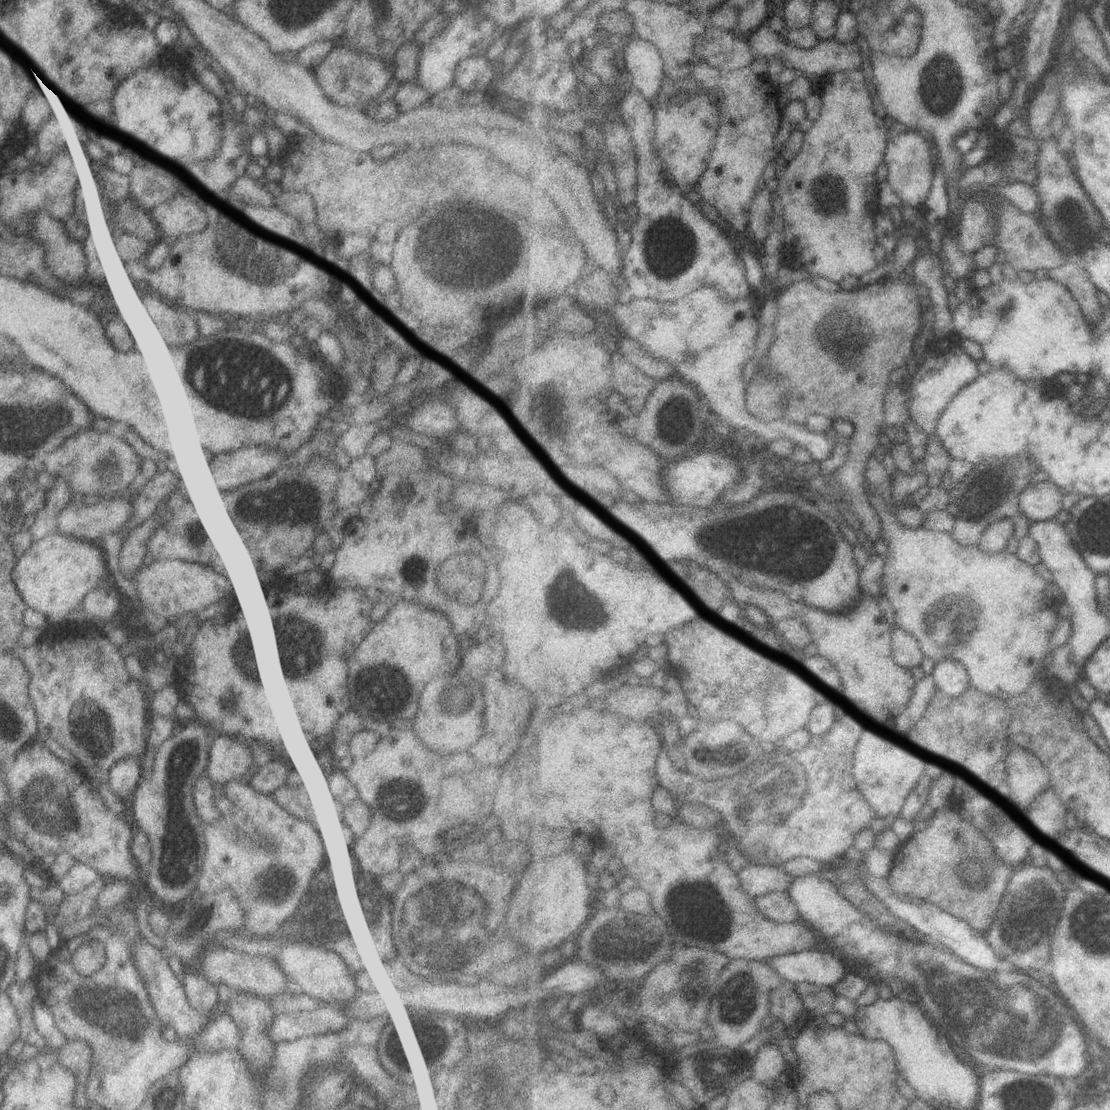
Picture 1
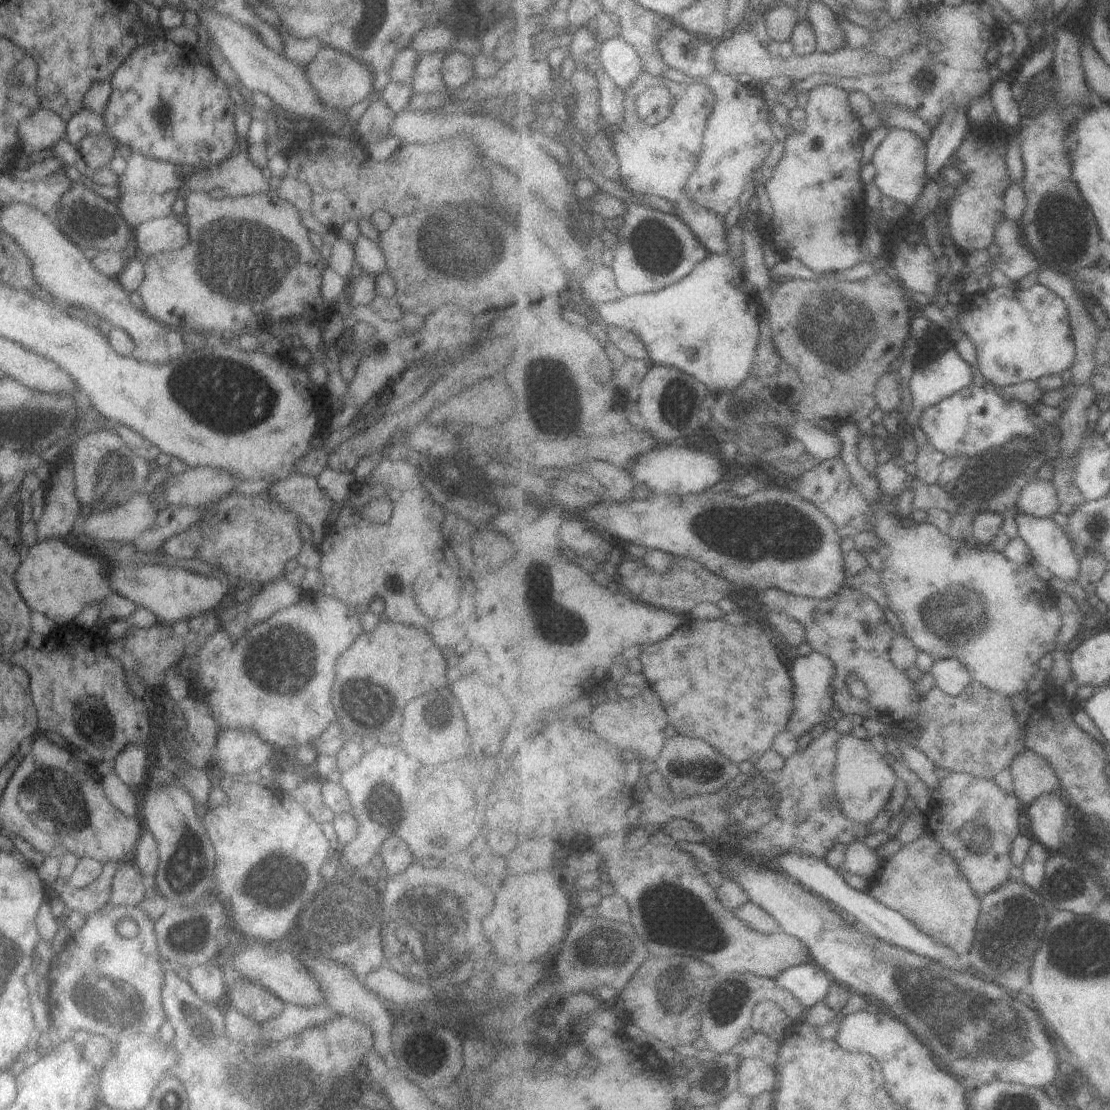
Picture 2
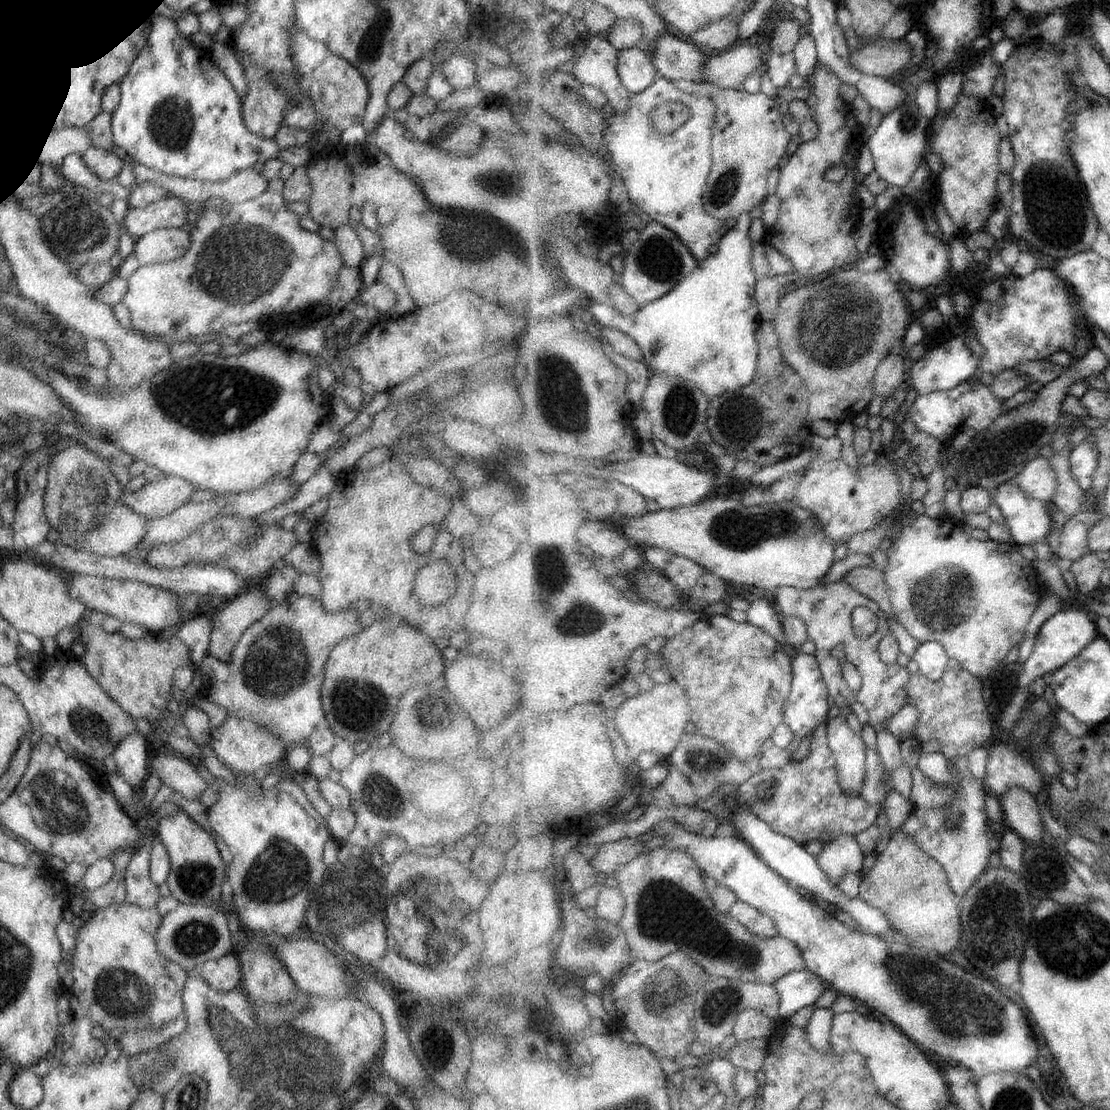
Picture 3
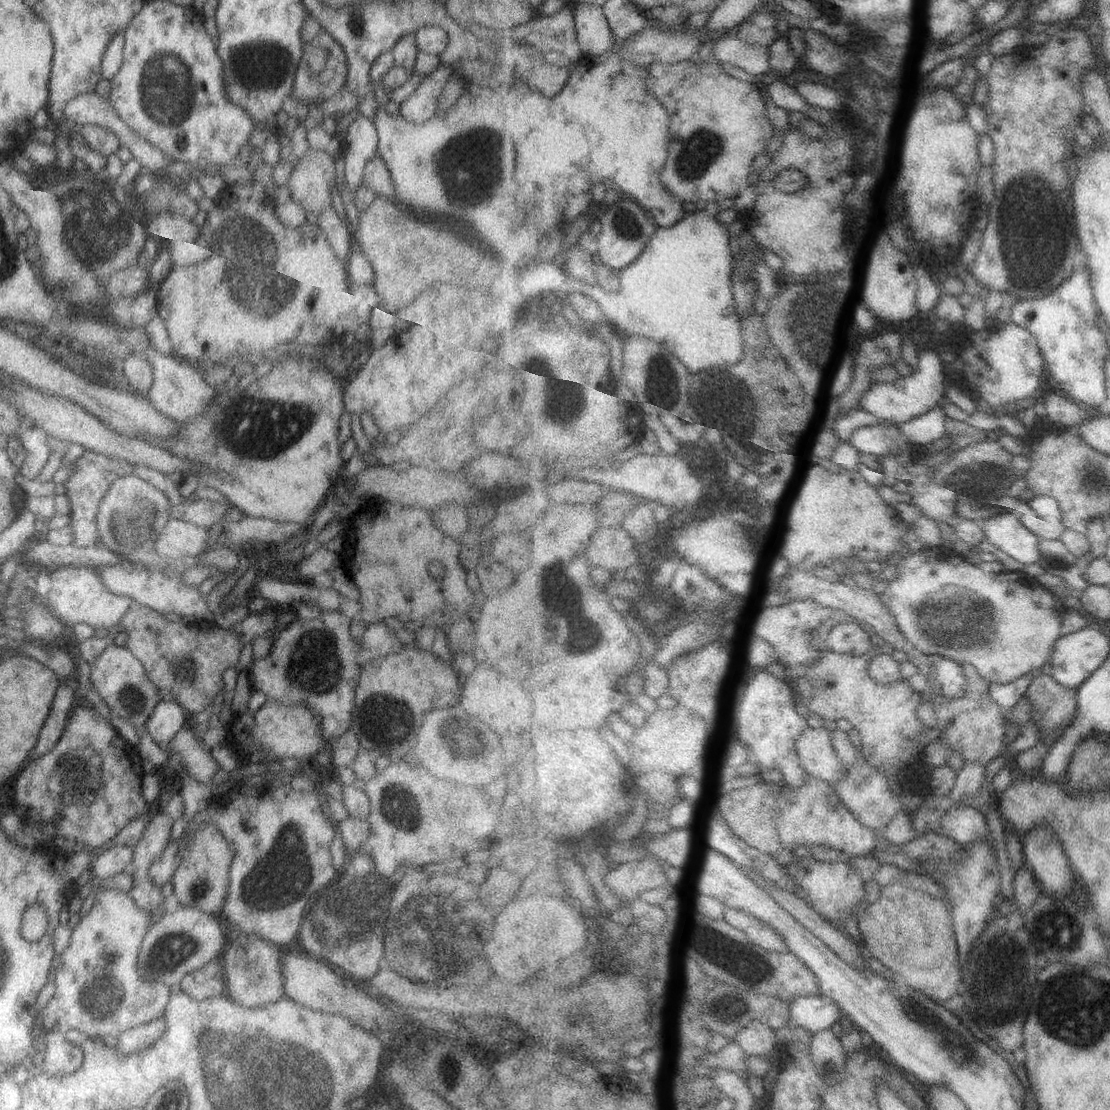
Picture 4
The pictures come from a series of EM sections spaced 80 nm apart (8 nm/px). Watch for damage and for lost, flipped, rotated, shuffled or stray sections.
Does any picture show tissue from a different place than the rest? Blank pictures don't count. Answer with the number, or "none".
none

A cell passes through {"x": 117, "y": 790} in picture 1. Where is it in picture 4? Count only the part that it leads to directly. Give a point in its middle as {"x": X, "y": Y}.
{"x": 167, "y": 717}

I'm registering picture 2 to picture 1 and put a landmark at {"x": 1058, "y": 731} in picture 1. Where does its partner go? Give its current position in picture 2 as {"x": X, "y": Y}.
{"x": 1056, "y": 724}

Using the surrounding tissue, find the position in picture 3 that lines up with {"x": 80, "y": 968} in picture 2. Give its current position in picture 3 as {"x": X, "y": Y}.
{"x": 98, "y": 968}

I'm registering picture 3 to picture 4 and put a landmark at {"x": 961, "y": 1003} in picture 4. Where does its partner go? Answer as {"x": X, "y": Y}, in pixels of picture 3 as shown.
{"x": 963, "y": 953}

